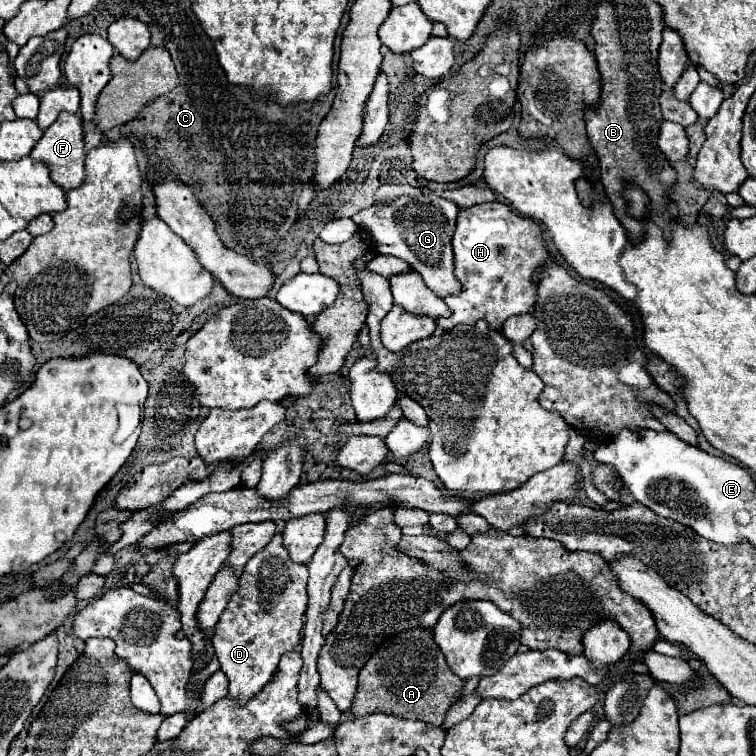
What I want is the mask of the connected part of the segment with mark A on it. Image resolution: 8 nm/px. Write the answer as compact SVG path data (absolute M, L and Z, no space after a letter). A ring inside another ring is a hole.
M409 628L395 634L391 640L387 640L385 646L367 660L367 664L359 672L359 688L351 704L351 714L367 716L367 714L381 712L381 714L391 714L397 718L411 718L411 720L421 720L433 726L441 726L449 706L459 698L463 686L465 686L465 680L461 680L459 676L451 672L443 652L437 648L433 640L433 632L427 628Z

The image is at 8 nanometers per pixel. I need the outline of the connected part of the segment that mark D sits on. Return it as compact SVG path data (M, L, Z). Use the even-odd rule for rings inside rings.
M281 532L245 564L239 590L231 596L211 638L219 666L229 678L229 696L239 704L247 704L271 680L281 656L301 642L307 578L307 566L289 560Z

